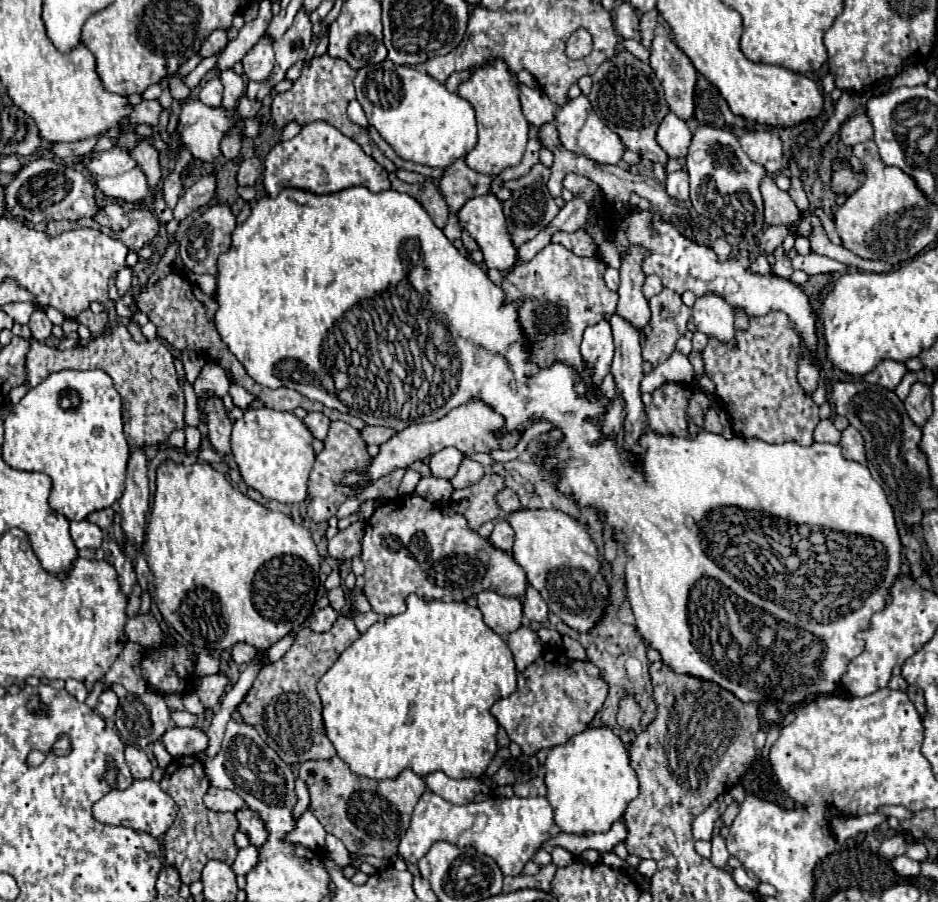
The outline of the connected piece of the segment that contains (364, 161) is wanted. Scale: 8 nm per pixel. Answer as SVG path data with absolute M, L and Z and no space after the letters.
M312 122L302 126L298 136L278 142L264 160L266 194L276 198L276 194L288 186L312 194L332 194L350 186L366 186L370 192L384 192L390 190L390 180L388 172L372 156L364 154L354 140L326 122Z

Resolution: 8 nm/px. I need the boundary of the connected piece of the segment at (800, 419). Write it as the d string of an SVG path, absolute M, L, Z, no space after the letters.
M772 312L760 318L750 318L750 328L744 332L736 332L736 348L728 348L718 340L710 338L706 350L702 352L704 366L708 378L716 384L716 394L722 398L726 412L730 414L730 424L736 434L744 438L758 438L768 444L784 444L784 442L798 442L800 446L812 444L812 432L818 424L818 406L812 402L810 396L804 394L802 386L798 384L798 360L802 354L800 338L794 332L788 316L782 312Z

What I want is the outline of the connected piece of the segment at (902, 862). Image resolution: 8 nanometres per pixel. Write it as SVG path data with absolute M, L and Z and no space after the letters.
M896 856L892 860L892 866L894 866L894 870L900 876L906 876L906 878L912 878L912 876L918 876L920 874L920 862L910 860L908 856Z

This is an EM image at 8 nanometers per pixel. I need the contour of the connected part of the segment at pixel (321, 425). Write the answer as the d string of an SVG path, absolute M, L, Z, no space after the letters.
M308 412L308 414L302 418L302 422L304 422L306 428L312 432L314 438L318 438L318 440L324 440L324 438L326 438L330 420L328 420L324 414L320 414L320 412Z

